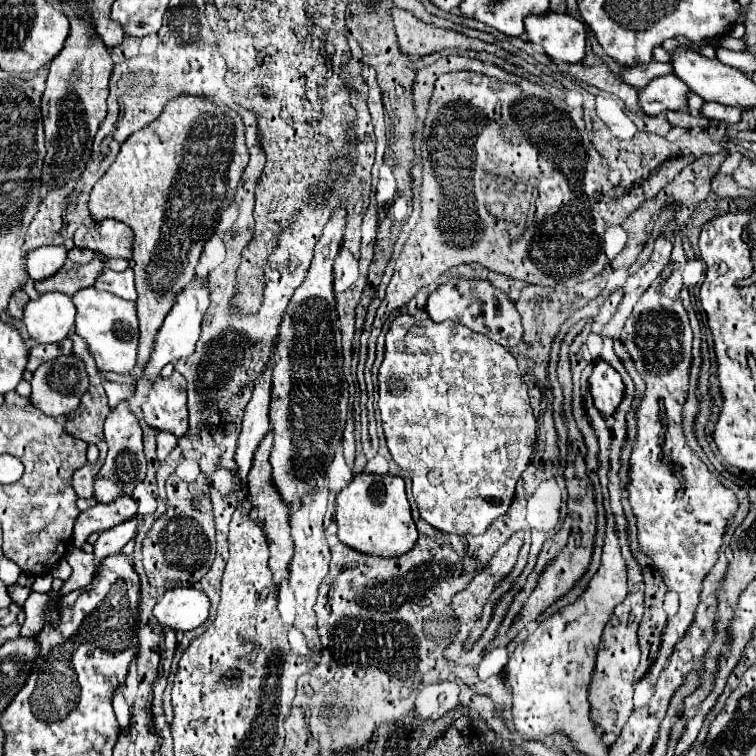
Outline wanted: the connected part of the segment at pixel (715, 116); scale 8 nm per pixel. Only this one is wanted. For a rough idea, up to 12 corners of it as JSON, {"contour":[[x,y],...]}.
{"contour":[[704,102],[700,114],[720,122],[740,122],[740,108]]}

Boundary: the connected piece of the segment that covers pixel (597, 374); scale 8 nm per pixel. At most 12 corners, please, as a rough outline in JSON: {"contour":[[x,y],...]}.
{"contour":[[596,360],[588,378],[594,406],[612,416],[622,396],[620,374]]}

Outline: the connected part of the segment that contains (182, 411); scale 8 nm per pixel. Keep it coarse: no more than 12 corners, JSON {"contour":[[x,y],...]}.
{"contour":[[156,378],[142,404],[154,430],[188,430],[186,380]]}

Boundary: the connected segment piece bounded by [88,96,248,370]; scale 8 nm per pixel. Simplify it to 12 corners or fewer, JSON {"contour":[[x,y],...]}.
{"contour":[[178,96],[88,202],[134,232],[138,370],[246,164],[238,112]]}

